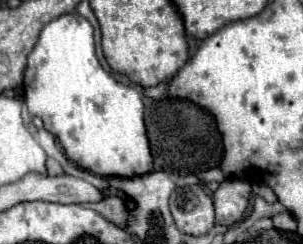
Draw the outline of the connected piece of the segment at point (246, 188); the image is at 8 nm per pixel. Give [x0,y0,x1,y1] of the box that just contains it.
[213,180,251,226]

